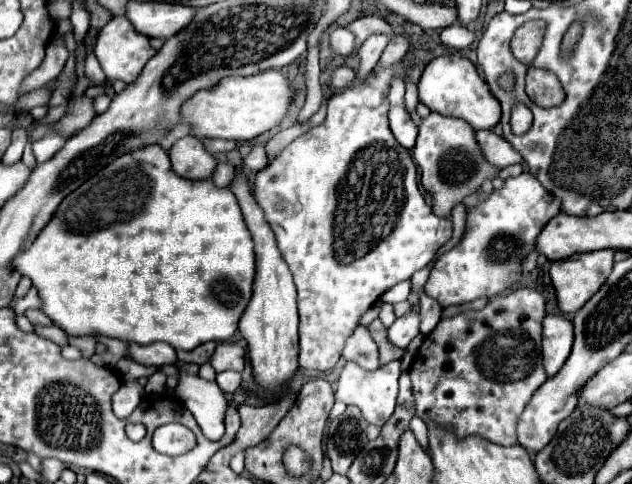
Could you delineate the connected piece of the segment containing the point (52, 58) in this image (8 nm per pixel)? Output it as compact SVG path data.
M58 40L54 44L50 44L46 48L46 58L42 62L42 66L38 66L38 70L34 70L24 82L22 82L22 88L20 88L20 94L26 94L26 92L32 92L36 88L42 88L46 86L50 80L58 78L64 64L68 60L68 50L66 50L66 44L64 40Z

